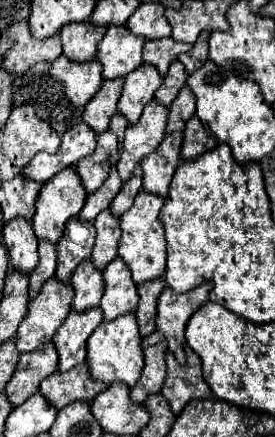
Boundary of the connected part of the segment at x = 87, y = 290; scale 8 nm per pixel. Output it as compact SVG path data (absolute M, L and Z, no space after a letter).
M84 259L76 267L70 283L76 293L72 299L72 311L86 311L98 307L100 295L104 295L104 279L102 271L96 271L92 259Z

